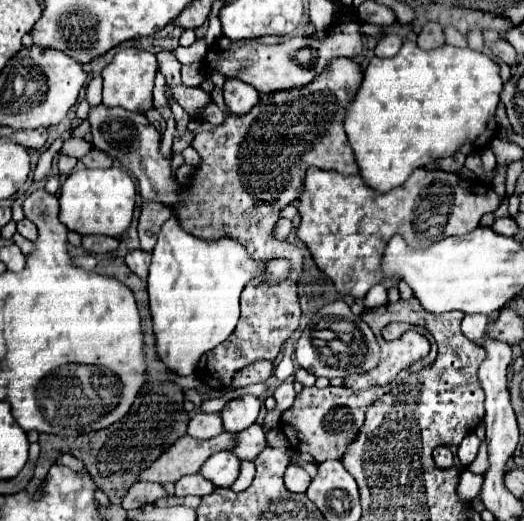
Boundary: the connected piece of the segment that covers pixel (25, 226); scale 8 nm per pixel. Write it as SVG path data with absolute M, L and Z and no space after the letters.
M22 219L22 221L18 223L18 233L24 235L26 239L30 239L30 241L36 241L36 239L38 239L38 229L36 229L36 225L34 225L32 221L28 221L28 219Z

